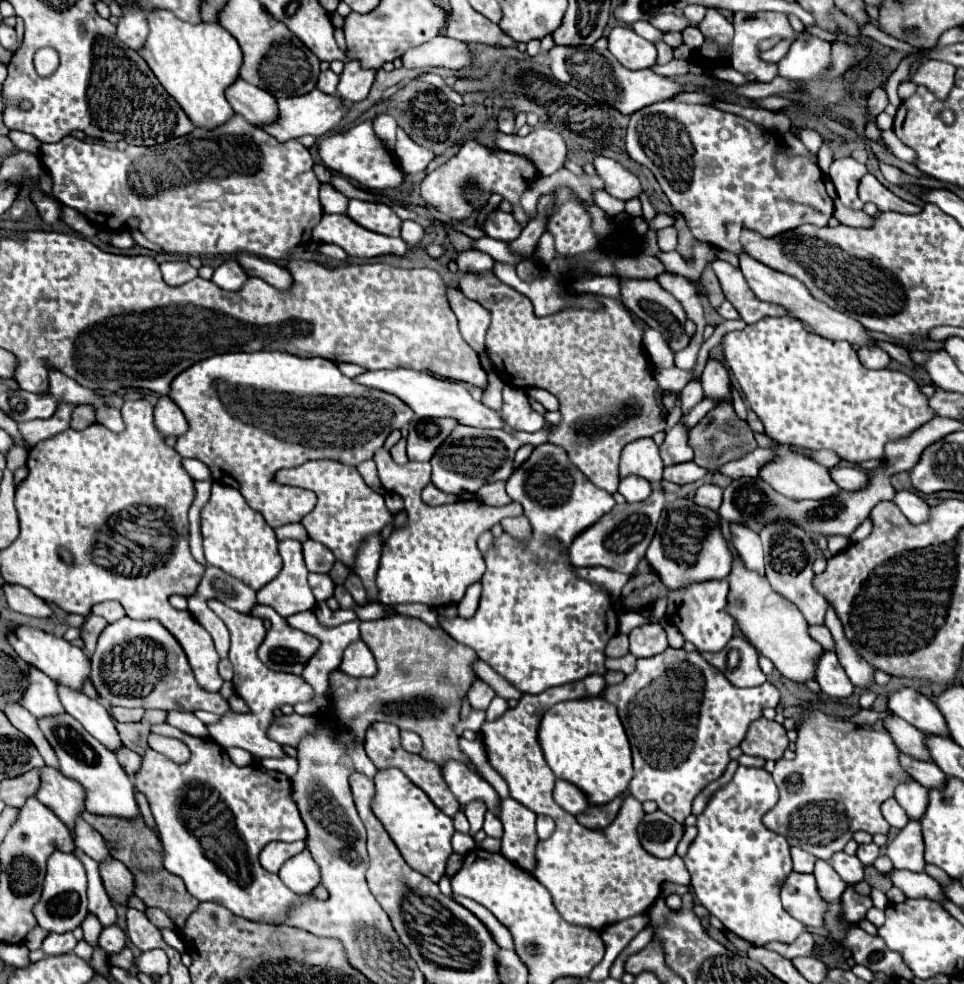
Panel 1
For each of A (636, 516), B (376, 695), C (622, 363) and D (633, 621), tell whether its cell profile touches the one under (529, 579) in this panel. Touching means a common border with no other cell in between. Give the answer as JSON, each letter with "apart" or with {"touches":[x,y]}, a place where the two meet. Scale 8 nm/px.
{"A":{"touches":[582,532]},"B":{"touches":[457,641]},"C":{"touches":[579,468]},"D":{"touches":[618,621]}}

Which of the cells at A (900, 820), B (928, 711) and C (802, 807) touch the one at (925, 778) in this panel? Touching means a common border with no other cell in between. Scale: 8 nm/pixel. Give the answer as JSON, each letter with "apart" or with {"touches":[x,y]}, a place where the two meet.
{"A":"apart","B":"apart","C":{"touches":[901,766]}}

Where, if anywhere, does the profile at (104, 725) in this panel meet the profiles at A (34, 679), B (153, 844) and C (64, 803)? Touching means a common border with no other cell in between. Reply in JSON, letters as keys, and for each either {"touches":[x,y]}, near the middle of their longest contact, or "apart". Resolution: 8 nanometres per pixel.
{"A":{"touches":[59,698]},"B":"apart","C":"apart"}

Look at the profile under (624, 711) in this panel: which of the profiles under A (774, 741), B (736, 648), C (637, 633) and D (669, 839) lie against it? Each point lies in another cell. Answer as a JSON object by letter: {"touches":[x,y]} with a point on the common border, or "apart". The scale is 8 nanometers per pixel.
{"A":{"touches":[748,728]},"B":{"touches":[725,676]},"C":{"touches":[653,655]},"D":{"touches":[670,816]}}

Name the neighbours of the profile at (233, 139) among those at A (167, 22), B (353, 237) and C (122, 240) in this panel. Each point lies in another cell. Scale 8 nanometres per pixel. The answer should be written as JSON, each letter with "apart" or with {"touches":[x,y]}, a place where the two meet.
{"A":{"touches":[216,126]},"B":{"touches":[315,227]},"C":{"touches":[117,232]}}

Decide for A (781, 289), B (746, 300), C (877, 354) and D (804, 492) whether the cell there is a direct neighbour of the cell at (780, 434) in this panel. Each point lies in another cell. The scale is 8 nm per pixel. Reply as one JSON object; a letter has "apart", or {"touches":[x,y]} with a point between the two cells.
{"A":{"touches":[819,333]},"B":{"touches":[766,316]},"C":{"touches":[865,365]},"D":{"touches":[787,444]}}

